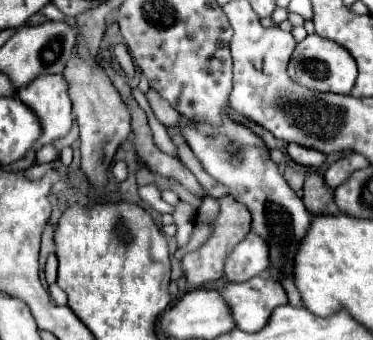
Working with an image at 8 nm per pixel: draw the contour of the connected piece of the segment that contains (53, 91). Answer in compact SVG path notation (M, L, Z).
M42 74L34 78L26 88L22 88L22 92L18 92L18 98L42 124L42 136L38 138L36 150L54 144L70 132L74 116L62 74Z

